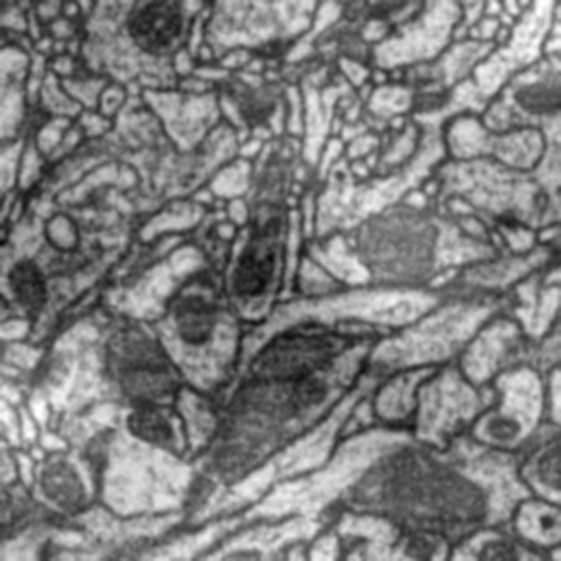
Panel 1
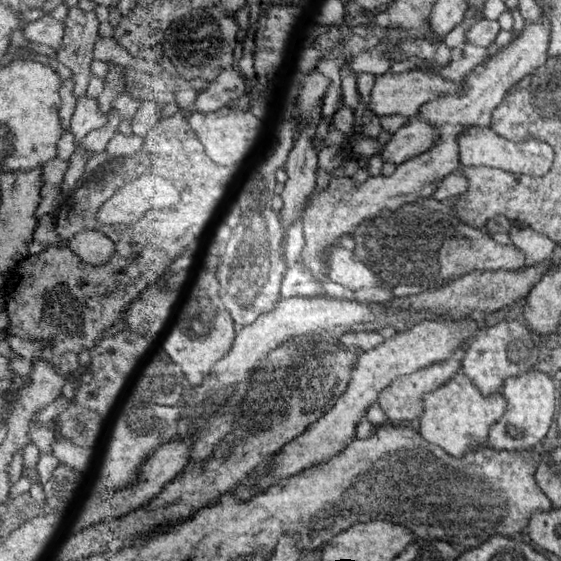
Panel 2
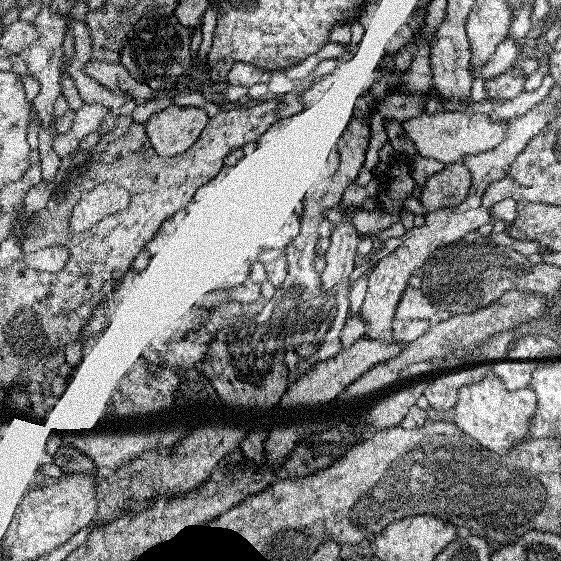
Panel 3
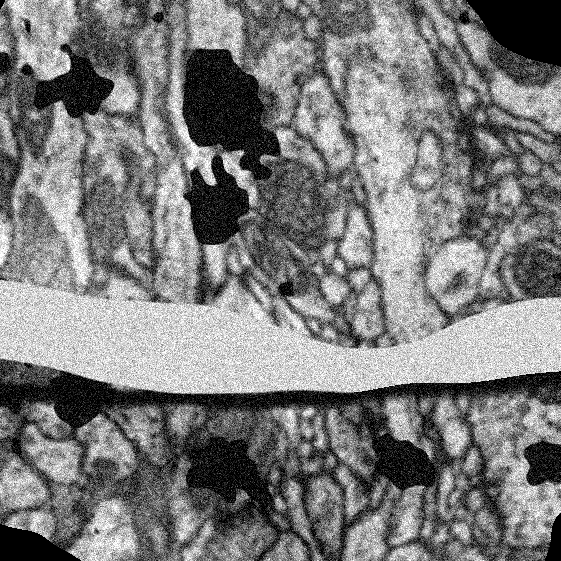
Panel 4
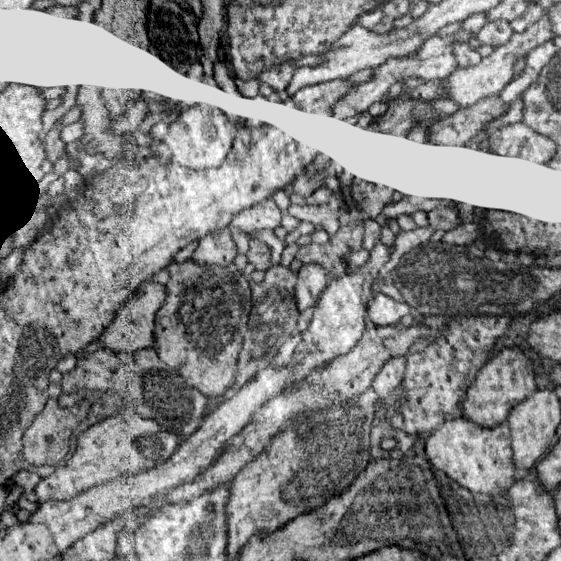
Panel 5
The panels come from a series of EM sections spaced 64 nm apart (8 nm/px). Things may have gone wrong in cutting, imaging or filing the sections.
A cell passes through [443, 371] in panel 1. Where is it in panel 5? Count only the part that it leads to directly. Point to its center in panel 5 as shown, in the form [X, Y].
[479, 459]

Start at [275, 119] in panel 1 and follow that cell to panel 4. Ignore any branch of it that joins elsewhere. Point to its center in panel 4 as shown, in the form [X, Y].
[426, 402]

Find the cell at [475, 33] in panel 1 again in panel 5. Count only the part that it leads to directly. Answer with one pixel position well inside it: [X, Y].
[497, 33]

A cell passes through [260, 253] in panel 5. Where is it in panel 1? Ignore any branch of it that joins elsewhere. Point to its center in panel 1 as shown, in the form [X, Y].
[238, 211]

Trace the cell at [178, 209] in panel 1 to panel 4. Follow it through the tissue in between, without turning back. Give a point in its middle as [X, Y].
[356, 242]

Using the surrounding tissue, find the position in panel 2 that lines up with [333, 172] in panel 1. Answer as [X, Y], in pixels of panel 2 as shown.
[319, 167]

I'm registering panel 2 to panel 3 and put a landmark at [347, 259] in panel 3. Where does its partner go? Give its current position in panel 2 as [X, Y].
[302, 209]

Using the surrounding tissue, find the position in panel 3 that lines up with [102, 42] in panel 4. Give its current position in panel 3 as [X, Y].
[197, 510]

